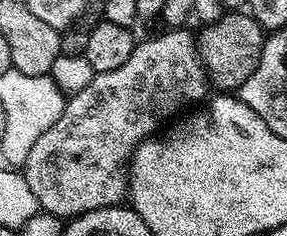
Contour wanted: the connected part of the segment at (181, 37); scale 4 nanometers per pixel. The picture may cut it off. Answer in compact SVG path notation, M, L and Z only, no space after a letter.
M168 28L163 32L165 34L157 38L137 41L134 52L130 52L130 60L114 68L114 72L93 74L90 84L65 101L62 116L58 116L54 125L38 136L34 148L30 148L30 156L26 156L22 173L43 213L53 214L61 220L71 220L103 206L123 203L126 198L126 178L122 167L131 159L136 145L153 137L167 118L175 119L183 106L195 107L205 101L204 93L210 90L210 83L200 63L200 55L196 52L193 31L188 31L188 28Z

